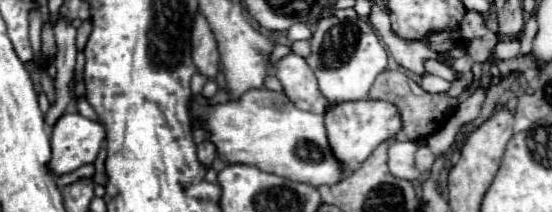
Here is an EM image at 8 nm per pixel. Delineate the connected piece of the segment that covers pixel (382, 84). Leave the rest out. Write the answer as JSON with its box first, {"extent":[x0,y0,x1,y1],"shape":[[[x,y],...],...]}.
{"extent":[370,71,458,141],"shape":[[[384,71],[376,77],[372,89],[370,89],[370,99],[384,99],[384,101],[392,101],[394,105],[398,105],[398,111],[402,113],[402,117],[406,117],[406,129],[402,129],[402,133],[398,133],[398,141],[422,141],[428,135],[432,135],[436,129],[442,127],[442,123],[450,117],[450,113],[458,107],[458,99],[450,97],[446,91],[444,93],[428,93],[420,87],[418,81],[414,81],[412,77],[408,77],[404,71]]]}

